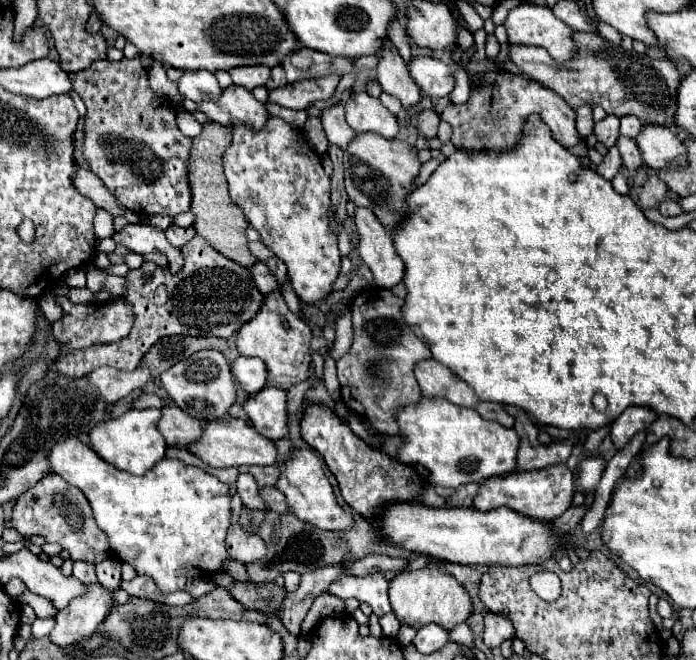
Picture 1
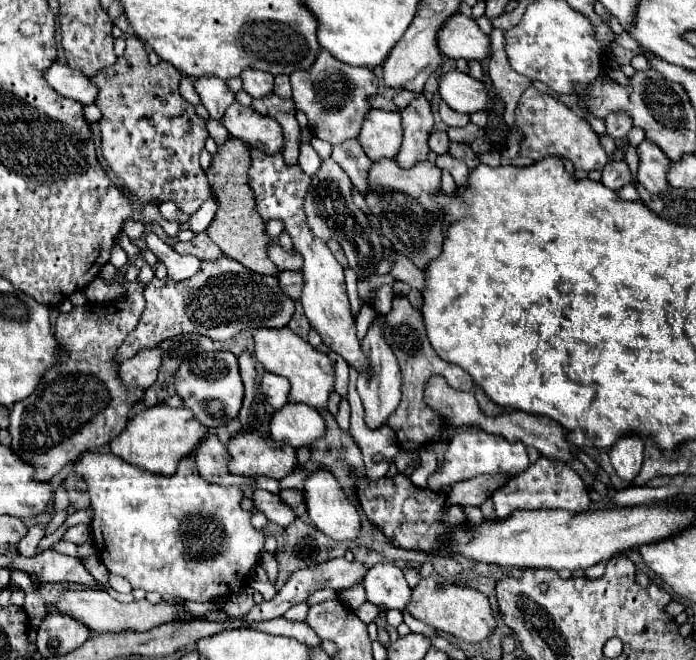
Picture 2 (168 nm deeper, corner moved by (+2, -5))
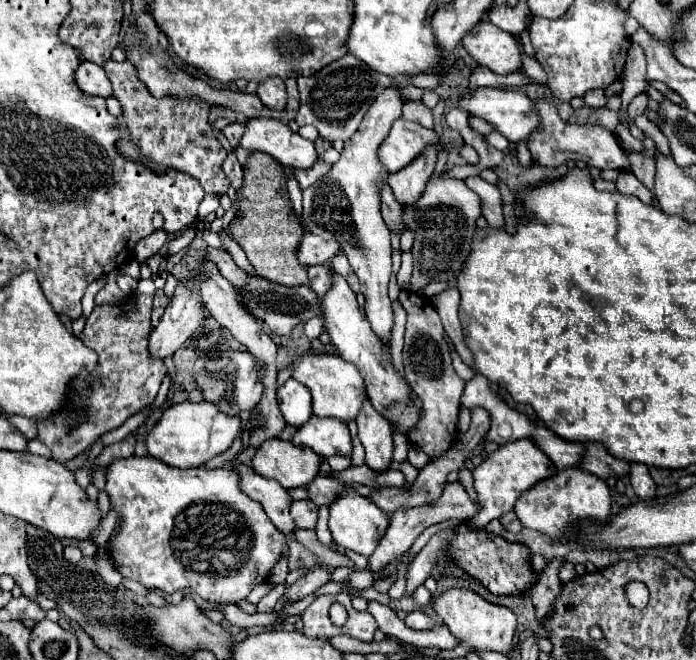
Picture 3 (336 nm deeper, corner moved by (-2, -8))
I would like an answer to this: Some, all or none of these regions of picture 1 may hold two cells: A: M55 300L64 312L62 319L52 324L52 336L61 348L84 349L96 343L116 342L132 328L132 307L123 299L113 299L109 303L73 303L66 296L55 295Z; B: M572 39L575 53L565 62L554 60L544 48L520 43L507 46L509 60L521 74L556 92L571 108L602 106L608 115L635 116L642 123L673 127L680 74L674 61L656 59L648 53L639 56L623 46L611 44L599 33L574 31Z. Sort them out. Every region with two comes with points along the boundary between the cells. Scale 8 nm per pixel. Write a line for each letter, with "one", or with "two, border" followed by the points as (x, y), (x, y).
A: one
B: one

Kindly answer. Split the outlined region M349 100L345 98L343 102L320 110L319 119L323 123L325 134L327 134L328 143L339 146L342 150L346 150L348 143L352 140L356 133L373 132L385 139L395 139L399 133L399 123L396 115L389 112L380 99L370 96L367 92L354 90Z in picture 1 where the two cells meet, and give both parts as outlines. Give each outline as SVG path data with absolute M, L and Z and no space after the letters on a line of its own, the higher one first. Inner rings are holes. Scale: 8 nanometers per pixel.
M356 89L349 95L352 94L349 100L343 100L347 125L356 133L373 132L385 139L395 139L400 131L396 115L367 92Z
M340 102L335 106L331 106L331 108L320 110L319 119L323 123L328 143L346 150L349 141L355 137L356 132L347 125L344 103Z

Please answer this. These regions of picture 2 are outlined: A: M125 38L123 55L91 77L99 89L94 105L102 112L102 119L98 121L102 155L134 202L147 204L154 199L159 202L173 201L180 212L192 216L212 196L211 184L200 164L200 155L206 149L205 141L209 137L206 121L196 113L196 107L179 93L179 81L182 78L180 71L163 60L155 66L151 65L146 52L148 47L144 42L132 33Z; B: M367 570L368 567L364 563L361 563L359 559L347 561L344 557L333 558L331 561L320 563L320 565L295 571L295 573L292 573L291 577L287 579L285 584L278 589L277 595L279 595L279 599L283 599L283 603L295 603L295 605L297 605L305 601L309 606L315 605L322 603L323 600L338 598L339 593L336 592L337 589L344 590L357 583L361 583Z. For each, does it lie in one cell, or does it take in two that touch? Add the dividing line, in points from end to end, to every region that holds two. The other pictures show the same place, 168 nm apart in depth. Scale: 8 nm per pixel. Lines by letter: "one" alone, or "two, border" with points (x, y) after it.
A: one
B: two, border (335, 590), (332, 588), (320, 588), (312, 592), (305, 600)

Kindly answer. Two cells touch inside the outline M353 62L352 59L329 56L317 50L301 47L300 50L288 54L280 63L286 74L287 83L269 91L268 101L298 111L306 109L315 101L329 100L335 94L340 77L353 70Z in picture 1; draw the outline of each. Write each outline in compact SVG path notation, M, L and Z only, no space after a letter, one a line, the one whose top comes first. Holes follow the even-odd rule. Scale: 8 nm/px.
M301 47L288 54L280 63L286 74L287 83L309 80L321 76L340 73L340 77L354 68L352 59L329 56L317 50Z
M335 72L318 78L299 82L285 83L284 86L269 91L268 101L290 108L304 110L318 100L329 100L340 80L340 73Z

